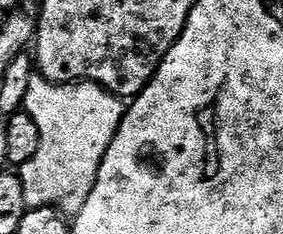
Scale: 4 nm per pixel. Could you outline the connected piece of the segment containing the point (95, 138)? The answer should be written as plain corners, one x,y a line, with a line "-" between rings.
36,72
30,80
30,88
26,88
23,109
33,118
40,137
32,158
18,166
25,207
37,210
43,206
54,206
64,212
79,210
96,183
106,148
110,148
110,140
124,119
125,103
96,82
48,82

